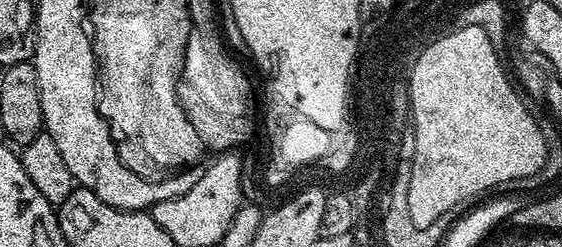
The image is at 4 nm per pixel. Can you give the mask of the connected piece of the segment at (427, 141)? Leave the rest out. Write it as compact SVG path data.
M460 25L457 29L459 35L452 39L443 39L443 44L437 45L428 57L423 57L419 61L417 73L413 75L413 95L411 96L411 117L415 124L416 148L413 152L412 177L406 183L406 199L409 205L408 214L412 218L413 225L418 227L428 227L437 221L437 217L446 213L453 206L464 206L466 199L471 199L474 195L479 195L482 191L487 191L490 187L499 187L502 183L514 184L530 175L536 175L545 165L546 147L545 139L541 135L537 121L531 116L531 107L523 104L524 96L515 92L512 76L507 76L504 69L493 69L493 57L491 47L493 41L487 38L487 31L484 27L469 27Z

